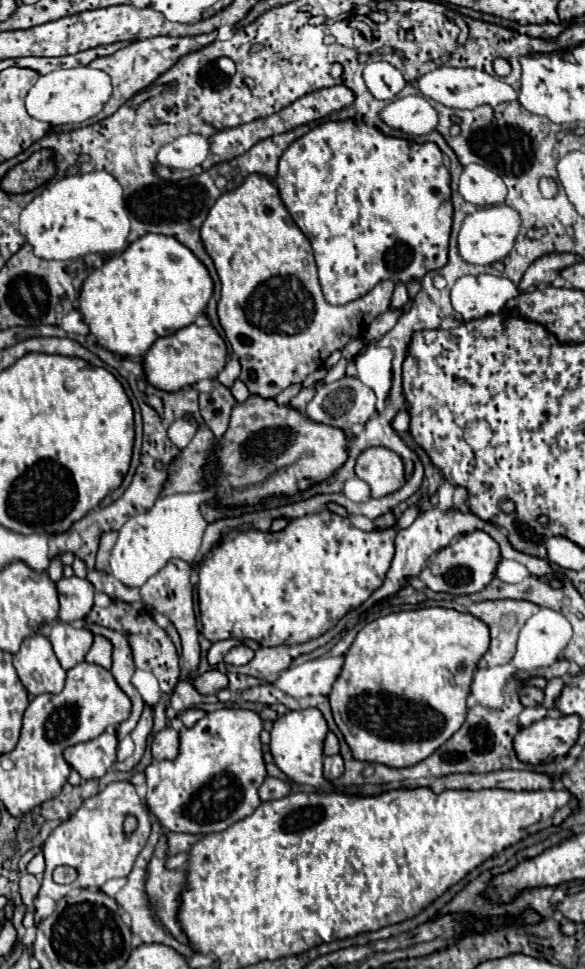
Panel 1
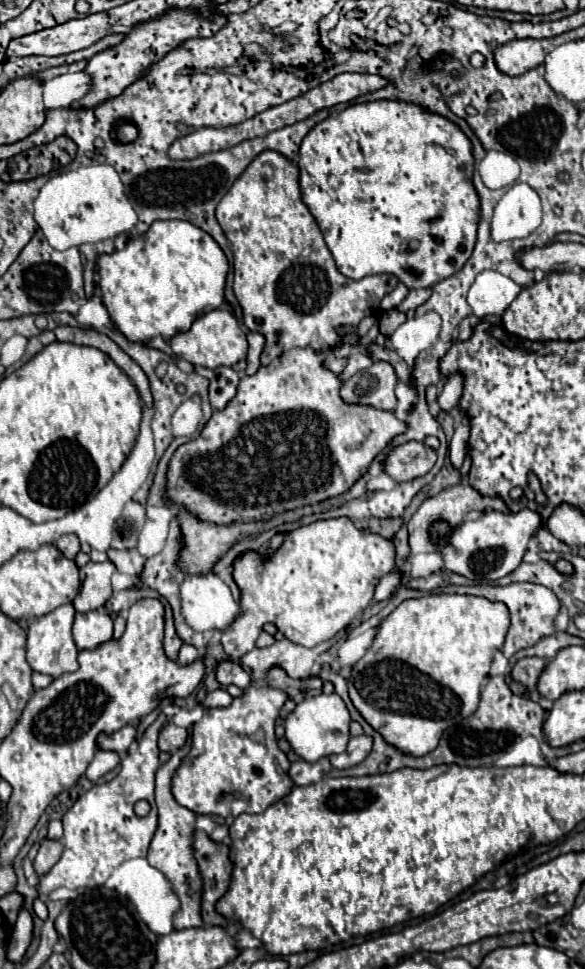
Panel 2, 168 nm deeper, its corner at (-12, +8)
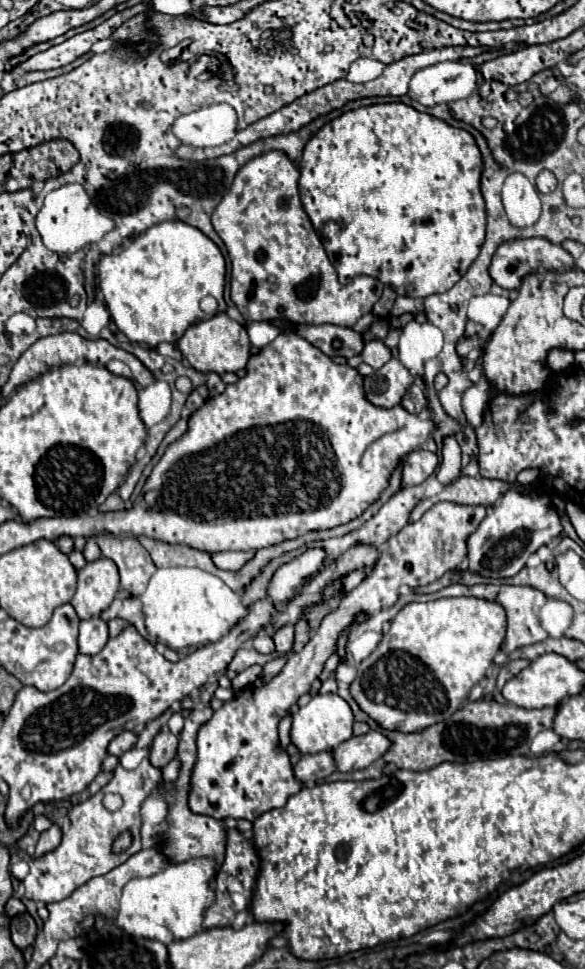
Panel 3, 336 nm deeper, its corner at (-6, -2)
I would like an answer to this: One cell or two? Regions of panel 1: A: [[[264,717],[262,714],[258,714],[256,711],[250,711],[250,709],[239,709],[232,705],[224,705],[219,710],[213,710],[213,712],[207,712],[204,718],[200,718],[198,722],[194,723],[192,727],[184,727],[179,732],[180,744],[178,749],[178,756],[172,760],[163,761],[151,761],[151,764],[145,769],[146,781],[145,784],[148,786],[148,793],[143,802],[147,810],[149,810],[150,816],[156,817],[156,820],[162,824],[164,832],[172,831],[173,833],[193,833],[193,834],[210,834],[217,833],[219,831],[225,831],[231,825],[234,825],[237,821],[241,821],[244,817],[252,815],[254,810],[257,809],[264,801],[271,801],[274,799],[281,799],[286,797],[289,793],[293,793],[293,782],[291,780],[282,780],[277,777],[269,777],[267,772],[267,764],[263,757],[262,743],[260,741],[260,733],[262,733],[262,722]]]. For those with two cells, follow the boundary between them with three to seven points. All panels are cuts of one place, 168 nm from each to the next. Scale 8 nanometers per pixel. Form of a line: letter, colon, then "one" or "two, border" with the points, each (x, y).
A: two, border (268, 777), (258, 788), (258, 796), (263, 801)

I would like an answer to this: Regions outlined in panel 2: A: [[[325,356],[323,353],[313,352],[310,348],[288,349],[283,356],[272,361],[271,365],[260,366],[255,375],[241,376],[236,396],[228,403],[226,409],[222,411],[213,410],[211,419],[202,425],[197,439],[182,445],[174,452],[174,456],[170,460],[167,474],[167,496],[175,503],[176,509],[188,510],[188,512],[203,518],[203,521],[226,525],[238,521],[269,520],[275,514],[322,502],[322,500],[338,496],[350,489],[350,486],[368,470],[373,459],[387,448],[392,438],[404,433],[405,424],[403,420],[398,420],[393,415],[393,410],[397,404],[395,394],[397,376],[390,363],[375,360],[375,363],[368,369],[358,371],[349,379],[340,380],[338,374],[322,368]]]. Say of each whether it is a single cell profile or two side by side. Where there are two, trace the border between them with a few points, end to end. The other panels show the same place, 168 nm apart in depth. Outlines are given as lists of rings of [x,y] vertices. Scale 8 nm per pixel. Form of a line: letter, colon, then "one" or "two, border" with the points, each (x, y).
A: two, border (343, 380), (339, 385), (338, 394), (345, 403), (369, 405), (392, 412)

